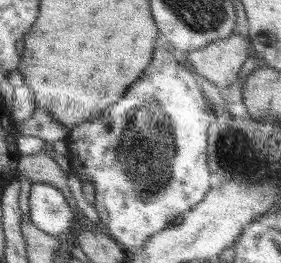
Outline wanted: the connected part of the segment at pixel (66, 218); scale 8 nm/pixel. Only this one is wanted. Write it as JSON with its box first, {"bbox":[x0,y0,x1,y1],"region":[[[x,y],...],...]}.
{"bbox":[29,183,76,237],"region":[[[32,183],[29,206],[32,223],[46,234],[56,237],[76,224],[72,207],[54,185]]]}

